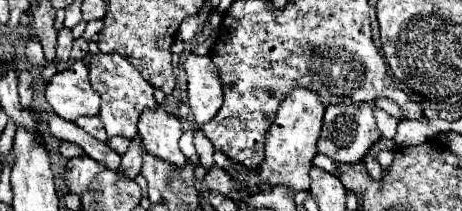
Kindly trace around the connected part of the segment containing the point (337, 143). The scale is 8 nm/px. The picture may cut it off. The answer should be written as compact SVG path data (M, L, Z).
M350 103L350 105L330 105L324 115L322 135L318 141L318 151L328 155L336 163L360 163L368 149L380 139L380 131L376 127L374 109L370 103Z

